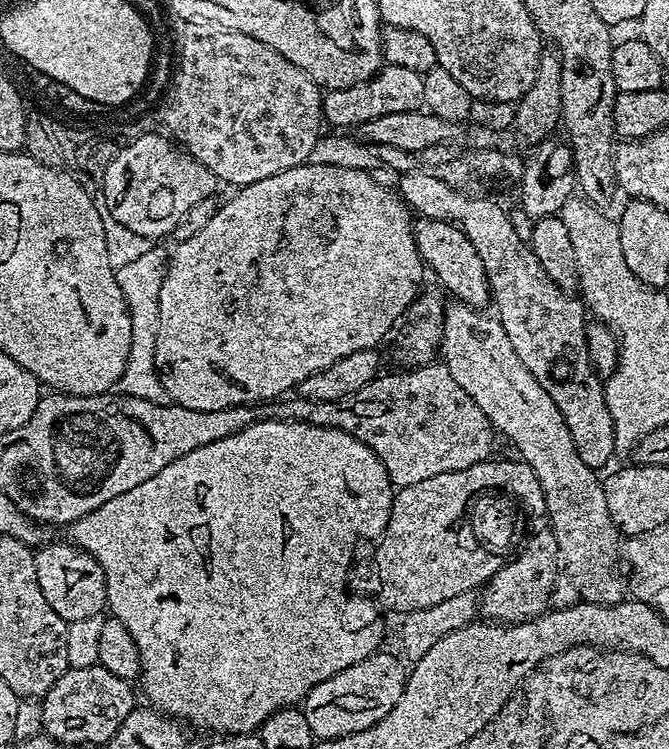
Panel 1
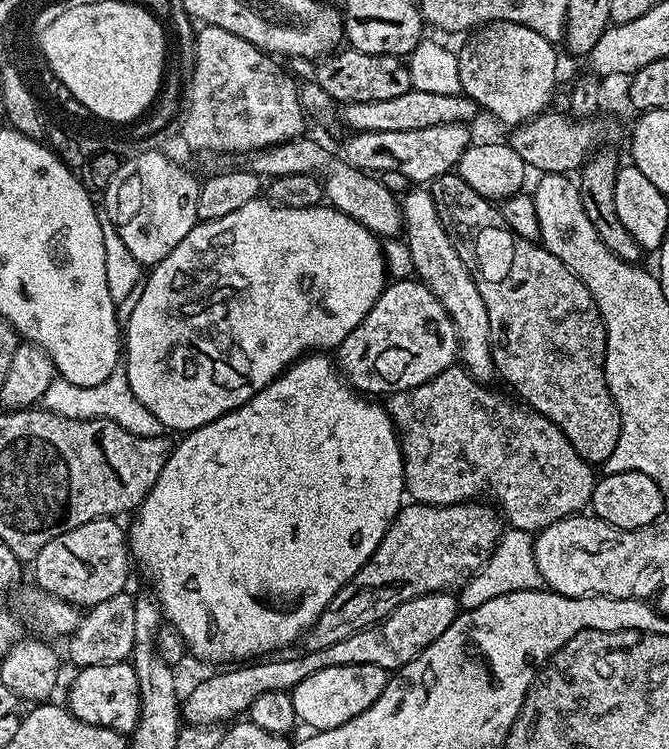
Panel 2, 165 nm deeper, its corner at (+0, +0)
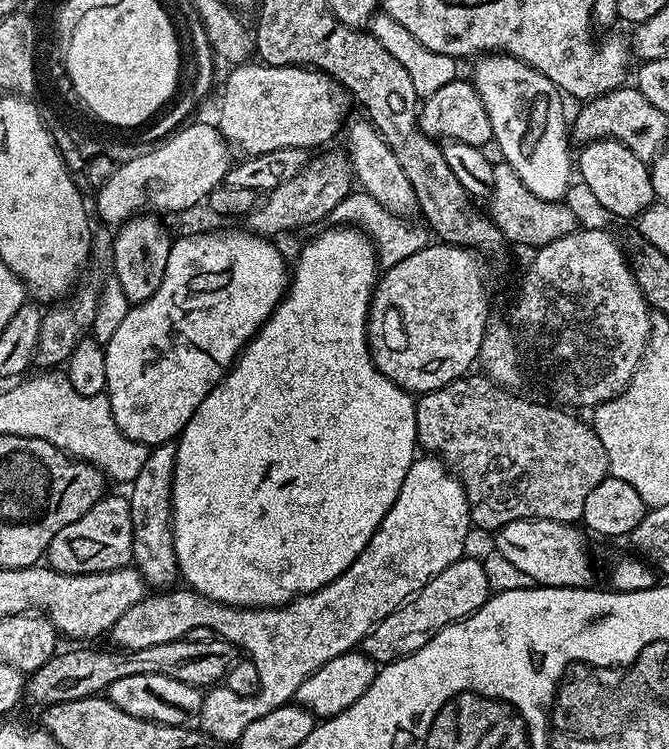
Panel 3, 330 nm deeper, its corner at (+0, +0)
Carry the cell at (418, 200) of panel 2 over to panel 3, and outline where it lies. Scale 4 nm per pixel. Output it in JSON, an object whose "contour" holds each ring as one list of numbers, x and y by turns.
{"contour":[[367,119,354,120,347,125,342,141,344,140,346,155,352,161,352,171,359,187,368,192,370,198,374,198,374,202,382,202,382,206,386,206,386,210,390,210,396,216,411,217,411,212,415,213,418,208,416,195,414,186,410,186,410,178,406,178,406,173,402,171,401,157,397,149,389,146]]}

